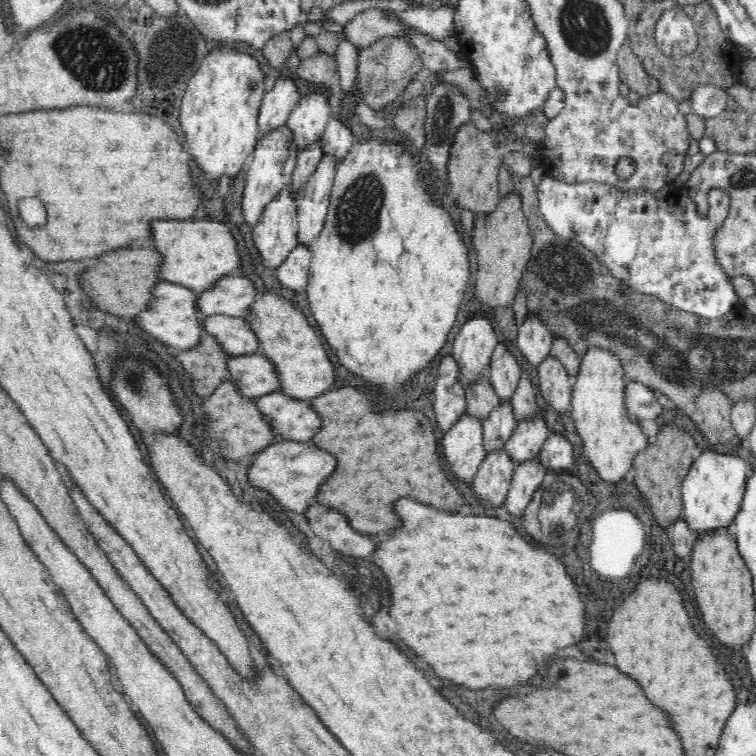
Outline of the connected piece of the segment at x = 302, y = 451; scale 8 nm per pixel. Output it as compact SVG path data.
M276 440L273 444L258 450L246 461L248 468L244 470L244 480L248 488L258 489L267 499L274 498L276 504L284 506L291 512L300 514L306 506L316 502L316 486L328 478L336 460L330 453L316 448L313 442L296 442Z

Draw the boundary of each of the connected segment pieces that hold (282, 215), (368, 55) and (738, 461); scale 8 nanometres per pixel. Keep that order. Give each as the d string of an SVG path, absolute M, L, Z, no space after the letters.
M286 187L265 206L258 224L252 229L252 240L262 266L276 270L284 262L298 244L297 230L295 201L290 197L290 188Z
M382 37L372 46L359 49L358 54L357 78L359 86L363 88L364 102L376 110L385 106L386 94L388 100L394 100L400 96L400 92L404 92L412 78L425 70L418 49L403 38Z
M706 451L696 455L691 469L681 484L681 520L683 526L696 533L696 540L708 533L729 528L743 502L750 465L738 455Z

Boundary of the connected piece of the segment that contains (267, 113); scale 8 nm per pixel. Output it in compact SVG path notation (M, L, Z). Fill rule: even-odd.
M278 78L273 86L263 97L258 111L258 141L286 125L290 113L302 98L296 83L290 78Z

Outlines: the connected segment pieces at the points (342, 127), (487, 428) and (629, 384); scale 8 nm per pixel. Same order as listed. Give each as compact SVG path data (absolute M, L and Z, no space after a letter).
M332 117L321 138L320 149L322 156L334 157L334 164L338 164L354 144L354 136L346 123Z
M511 403L497 404L492 412L482 420L484 452L492 454L505 448L506 442L515 432L516 417Z
M627 380L622 388L624 397L624 417L636 425L644 420L656 420L665 409L658 403L654 390L646 383Z

